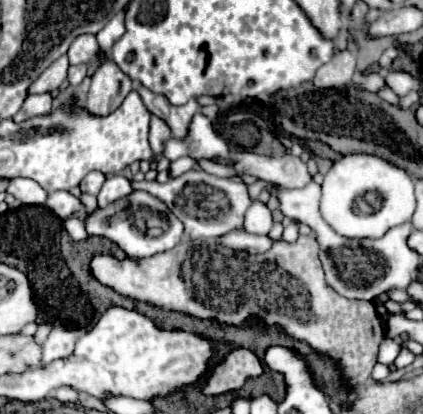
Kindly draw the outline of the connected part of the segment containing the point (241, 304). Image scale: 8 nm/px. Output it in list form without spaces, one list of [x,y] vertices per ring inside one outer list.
[[[300,235],[294,243],[276,241],[272,249],[264,255],[246,255],[242,251],[230,251],[226,247],[218,247],[218,243],[206,241],[182,241],[178,247],[164,251],[162,255],[154,255],[150,259],[116,259],[112,255],[96,255],[90,263],[94,277],[112,287],[116,293],[124,297],[132,297],[142,303],[156,305],[164,311],[186,313],[196,319],[208,319],[220,325],[244,325],[244,323],[262,323],[262,325],[278,325],[288,337],[296,341],[308,343],[318,355],[324,355],[336,363],[340,369],[342,387],[348,393],[358,391],[360,385],[372,373],[378,357],[378,345],[384,337],[384,323],[378,317],[372,303],[358,303],[356,299],[346,299],[336,291],[326,287],[322,275],[322,263],[318,263],[318,241],[314,237]]]

